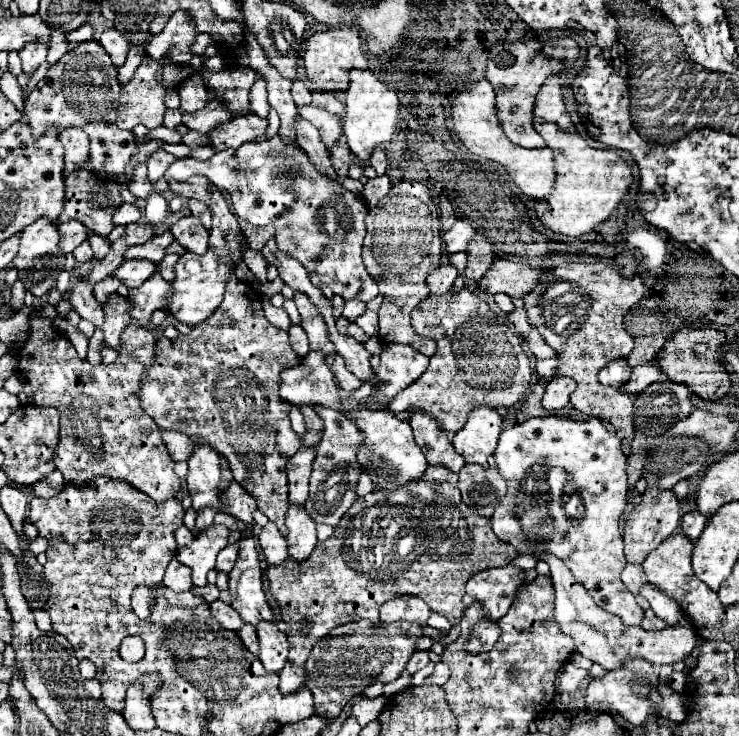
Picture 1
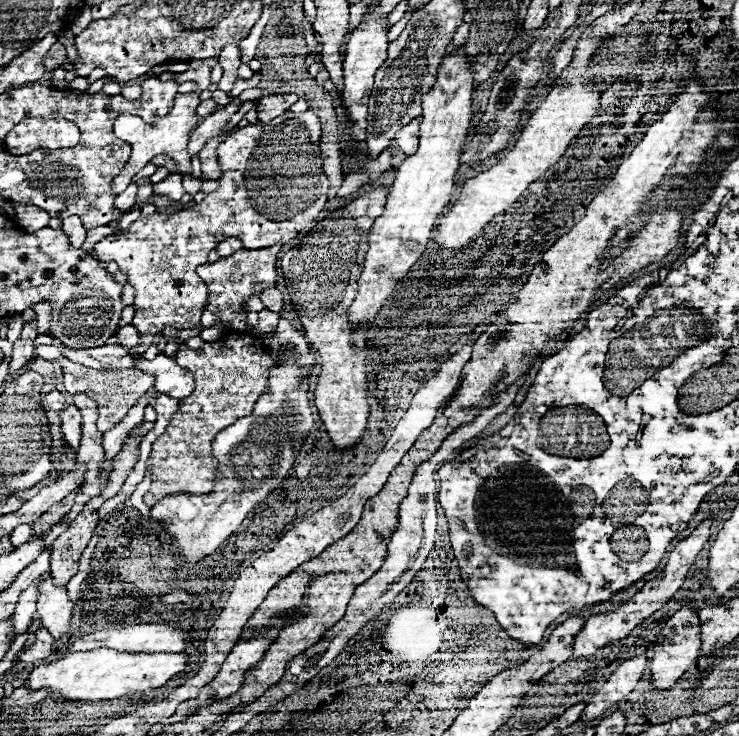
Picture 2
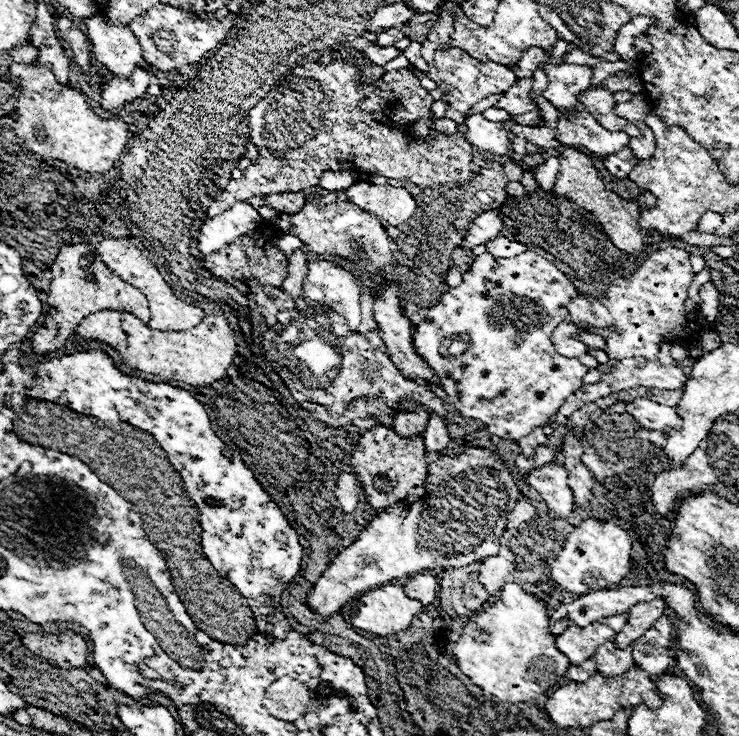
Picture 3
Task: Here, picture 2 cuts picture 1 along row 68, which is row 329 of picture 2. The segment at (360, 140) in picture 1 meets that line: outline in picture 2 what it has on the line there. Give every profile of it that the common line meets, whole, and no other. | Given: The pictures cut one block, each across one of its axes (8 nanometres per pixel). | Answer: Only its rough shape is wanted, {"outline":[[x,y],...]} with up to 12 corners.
{"outline":[[464,52],[368,232],[352,330],[374,324],[450,206],[472,118]]}

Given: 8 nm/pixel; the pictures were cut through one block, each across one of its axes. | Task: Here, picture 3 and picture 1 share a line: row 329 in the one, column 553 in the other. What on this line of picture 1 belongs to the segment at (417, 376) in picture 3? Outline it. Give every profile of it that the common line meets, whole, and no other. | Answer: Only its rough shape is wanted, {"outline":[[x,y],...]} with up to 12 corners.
{"outline":[[554,376],[542,406],[548,412],[566,408],[576,382]]}

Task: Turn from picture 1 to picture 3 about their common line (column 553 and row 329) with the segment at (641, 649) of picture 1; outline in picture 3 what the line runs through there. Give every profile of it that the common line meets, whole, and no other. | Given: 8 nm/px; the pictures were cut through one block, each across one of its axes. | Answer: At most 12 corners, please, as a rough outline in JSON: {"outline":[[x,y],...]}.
{"outline":[[562,322],[552,332],[552,346],[566,358],[586,352],[574,336],[586,330]]}

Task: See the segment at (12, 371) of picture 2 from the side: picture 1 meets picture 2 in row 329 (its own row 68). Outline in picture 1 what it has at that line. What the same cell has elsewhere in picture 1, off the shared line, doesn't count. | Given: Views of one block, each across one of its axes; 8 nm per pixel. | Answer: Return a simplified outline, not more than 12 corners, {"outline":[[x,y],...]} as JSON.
{"outline":[[28,42],[20,50],[22,68],[26,74],[46,60],[46,42]]}

